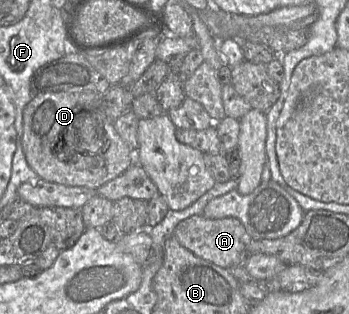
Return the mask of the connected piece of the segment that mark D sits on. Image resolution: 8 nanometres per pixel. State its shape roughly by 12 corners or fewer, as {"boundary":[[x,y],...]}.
{"boundary":[[46,92],[23,111],[42,180],[98,189],[134,163],[104,94]]}

